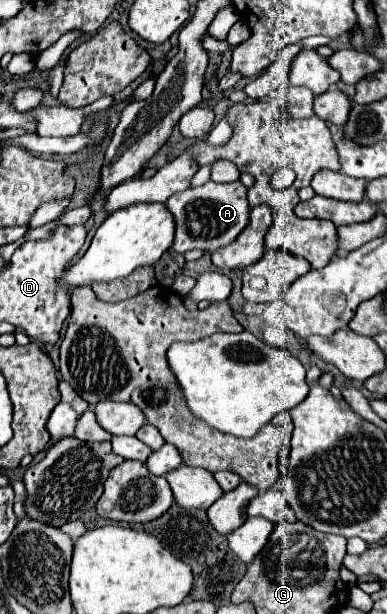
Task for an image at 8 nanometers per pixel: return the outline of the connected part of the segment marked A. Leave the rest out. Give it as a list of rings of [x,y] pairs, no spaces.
[[[208,181],[200,187],[172,195],[164,205],[174,215],[176,221],[176,233],[170,247],[176,253],[186,253],[192,249],[214,253],[216,249],[234,243],[236,237],[248,225],[248,215],[250,215],[250,207],[246,201],[246,187],[240,181],[234,183]]]

